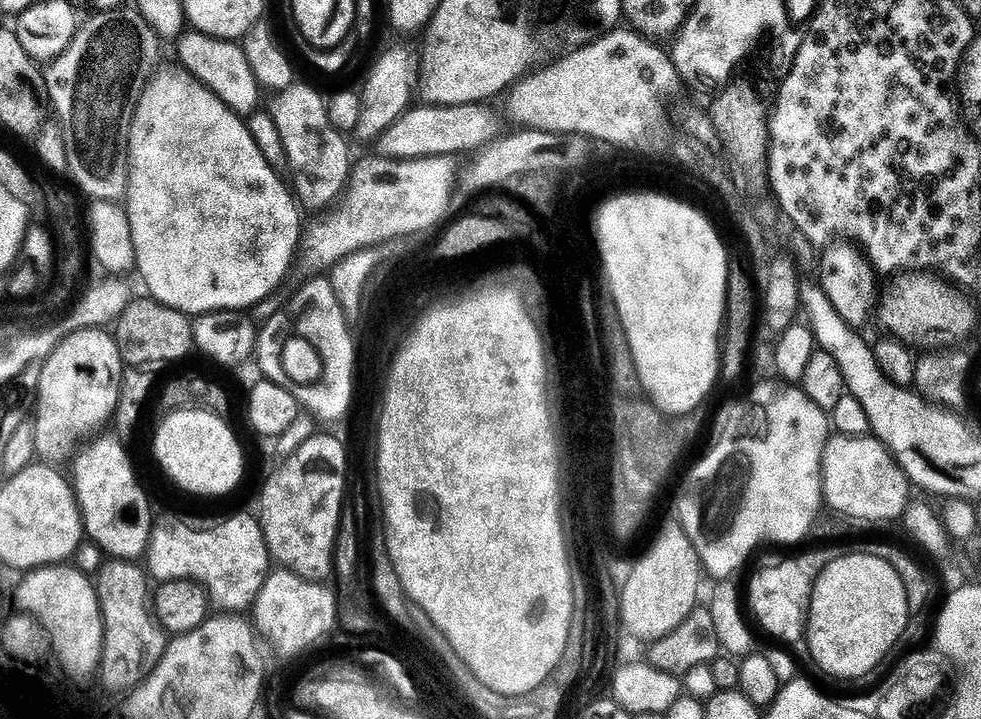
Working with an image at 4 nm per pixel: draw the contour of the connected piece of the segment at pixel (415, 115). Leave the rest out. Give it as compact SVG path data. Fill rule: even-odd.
M481 105L462 106L419 106L420 108L409 109L399 117L381 136L378 147L379 151L386 157L394 159L428 158L430 156L457 156L462 152L470 152L478 148L483 149L490 144L497 135L497 124L495 120L484 111Z

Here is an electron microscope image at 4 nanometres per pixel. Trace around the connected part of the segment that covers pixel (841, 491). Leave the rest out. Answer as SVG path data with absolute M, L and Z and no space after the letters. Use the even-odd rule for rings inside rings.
M829 435L824 446L822 496L831 511L841 512L848 508L846 514L854 514L854 518L899 521L908 511L908 488L908 477L881 440L868 436Z

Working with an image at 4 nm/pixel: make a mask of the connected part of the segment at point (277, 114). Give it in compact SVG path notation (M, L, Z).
M293 82L275 93L272 101L267 101L267 111L272 113L274 126L282 134L282 146L286 146L286 158L291 175L296 175L294 192L305 209L322 210L341 195L353 169L354 157L348 153L345 133L334 130L328 117L328 101L316 88L308 84Z

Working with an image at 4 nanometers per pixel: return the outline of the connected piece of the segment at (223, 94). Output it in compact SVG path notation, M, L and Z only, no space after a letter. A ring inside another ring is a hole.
M188 30L179 37L176 46L183 71L189 72L195 80L208 87L237 116L247 118L261 107L262 86L257 82L254 70L250 70L250 62L239 43L215 40L212 36L205 36L203 32Z

